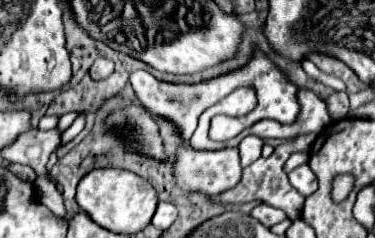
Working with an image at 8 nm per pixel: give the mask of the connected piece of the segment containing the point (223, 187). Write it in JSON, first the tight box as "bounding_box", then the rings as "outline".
{"bounding_box":[176,145,242,195],"outline":[[[190,145],[180,147],[176,163],[176,183],[182,189],[218,195],[236,187],[240,177],[242,165],[238,149],[192,151]]]}

